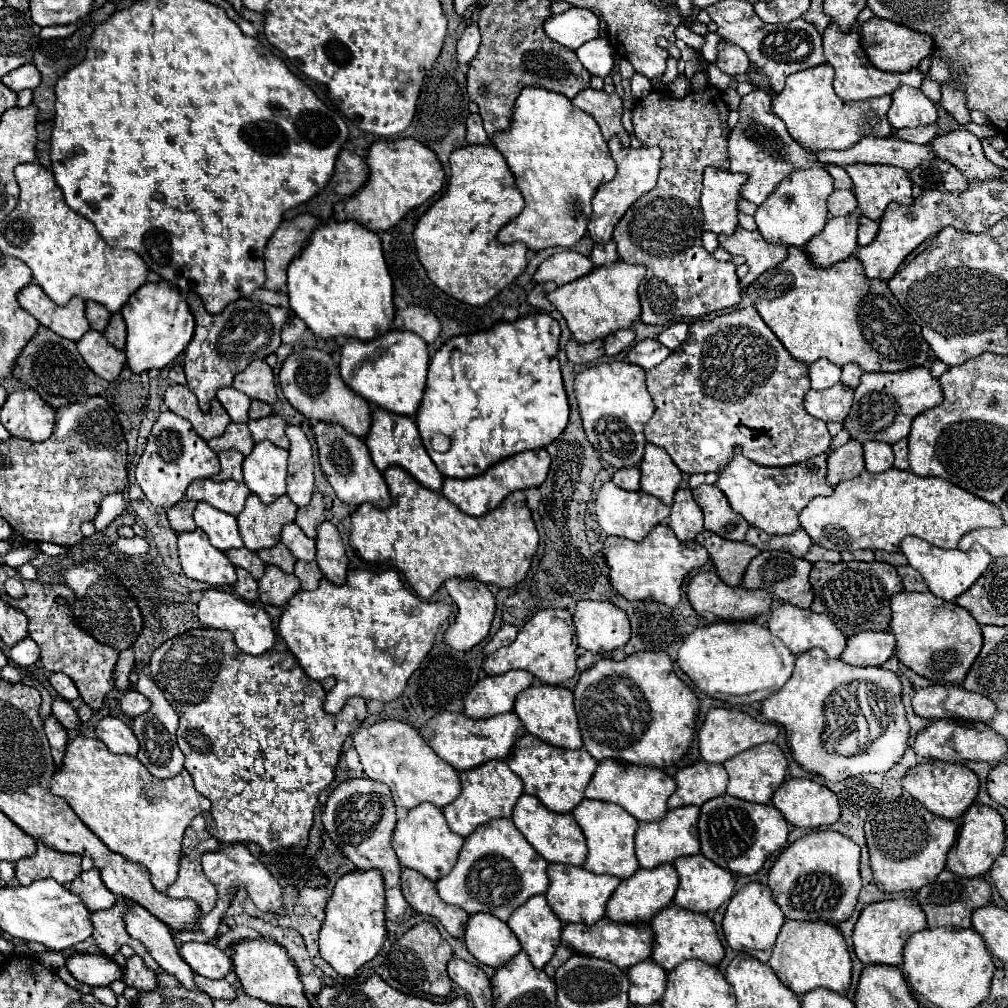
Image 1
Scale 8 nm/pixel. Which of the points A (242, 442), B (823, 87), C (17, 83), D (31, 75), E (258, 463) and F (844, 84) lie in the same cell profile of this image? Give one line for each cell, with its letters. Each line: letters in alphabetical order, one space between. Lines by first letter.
A
B
C D
E
F

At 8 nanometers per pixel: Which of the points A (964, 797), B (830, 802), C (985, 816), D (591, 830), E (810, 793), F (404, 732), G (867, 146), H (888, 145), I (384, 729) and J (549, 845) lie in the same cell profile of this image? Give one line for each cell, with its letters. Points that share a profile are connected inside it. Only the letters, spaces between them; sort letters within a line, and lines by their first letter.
A
B E
C
D
F I
G H
J

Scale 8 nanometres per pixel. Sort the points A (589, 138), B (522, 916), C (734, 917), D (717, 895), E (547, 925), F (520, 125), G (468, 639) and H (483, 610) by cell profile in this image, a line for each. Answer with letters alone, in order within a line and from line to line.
A F
B E
C
D
G H

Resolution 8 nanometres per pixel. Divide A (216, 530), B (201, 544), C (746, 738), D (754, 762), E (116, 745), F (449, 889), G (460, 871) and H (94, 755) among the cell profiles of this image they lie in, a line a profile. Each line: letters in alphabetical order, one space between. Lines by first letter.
A
B
C
D
E
F G
H

